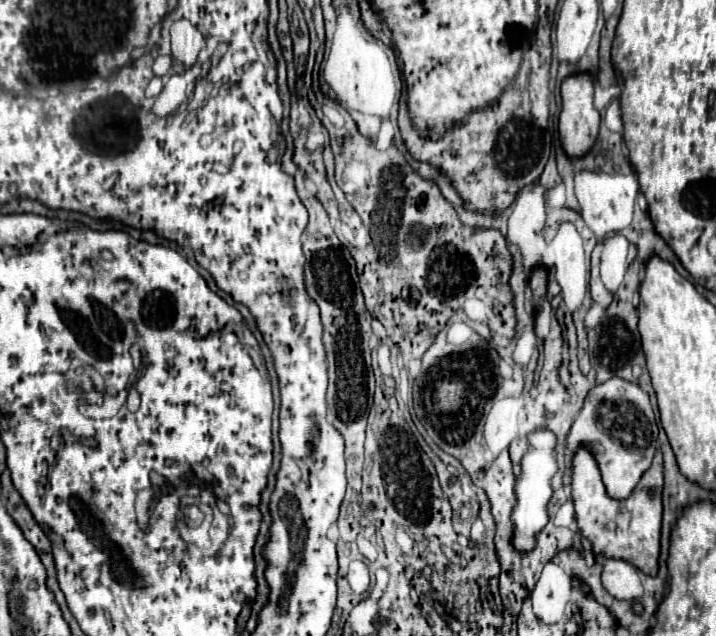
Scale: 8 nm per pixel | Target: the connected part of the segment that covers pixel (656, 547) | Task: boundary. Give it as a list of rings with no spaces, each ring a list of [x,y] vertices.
[[[580,446],[578,452],[574,454],[572,460],[572,498],[574,498],[574,508],[576,508],[576,518],[578,518],[578,526],[582,530],[582,536],[586,536],[592,542],[592,550],[596,554],[604,554],[606,558],[620,558],[630,562],[632,566],[636,566],[638,570],[642,570],[648,576],[656,576],[658,572],[658,554],[660,554],[660,522],[662,522],[662,458],[660,452],[656,454],[656,460],[652,462],[652,466],[644,472],[644,476],[640,478],[638,486],[634,488],[634,492],[626,498],[626,500],[614,500],[608,496],[608,492],[604,490],[604,482],[602,482],[602,474],[598,468],[596,458],[592,456],[592,452],[586,446]]]

